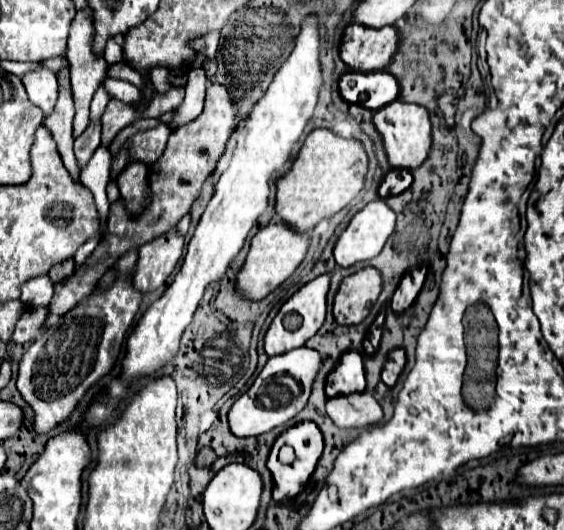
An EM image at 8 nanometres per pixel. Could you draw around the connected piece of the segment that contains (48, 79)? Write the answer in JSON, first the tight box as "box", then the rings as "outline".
{"box":[23,69,57,115],"outline":[[[33,69],[23,75],[23,85],[31,103],[43,109],[49,115],[57,103],[57,79],[55,73],[49,69]]]}

